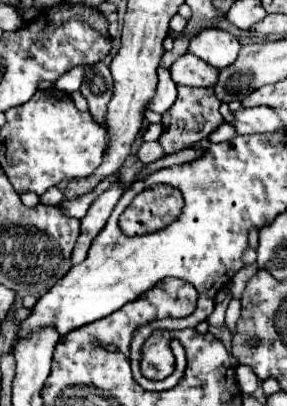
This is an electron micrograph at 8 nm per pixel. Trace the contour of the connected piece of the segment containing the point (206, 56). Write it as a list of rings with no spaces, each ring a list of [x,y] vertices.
[[[204,28],[190,40],[190,52],[202,58],[204,62],[208,62],[210,66],[222,70],[236,60],[240,52],[240,44],[226,30]]]

